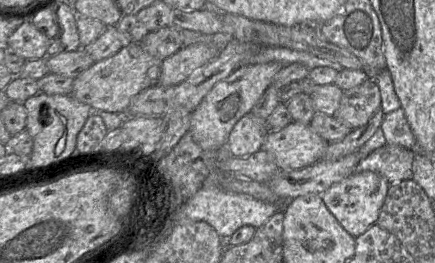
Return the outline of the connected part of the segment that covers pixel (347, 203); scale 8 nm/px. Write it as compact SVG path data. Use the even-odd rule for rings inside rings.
M354 172L340 182L332 185L323 193L321 198L327 209L340 225L354 238L363 234L376 224L381 207L383 206L390 184L383 176L371 172Z

